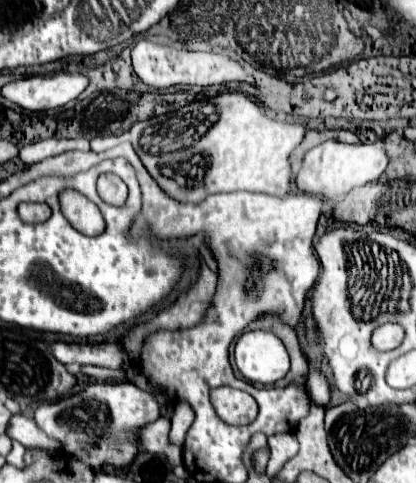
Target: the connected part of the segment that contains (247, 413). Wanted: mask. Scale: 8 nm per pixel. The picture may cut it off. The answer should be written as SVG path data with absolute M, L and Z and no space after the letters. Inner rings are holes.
M218 387L210 391L214 395L214 409L224 423L246 425L258 415L258 403L246 393L232 387Z

